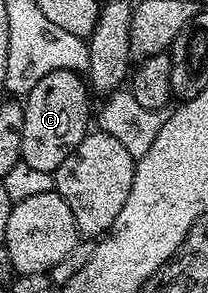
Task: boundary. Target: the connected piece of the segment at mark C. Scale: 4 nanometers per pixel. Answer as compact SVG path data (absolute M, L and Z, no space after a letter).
M73 69L52 71L52 75L44 75L30 93L25 94L22 110L24 111L24 143L22 159L28 167L36 167L36 171L53 173L70 152L85 139L92 125L92 109L90 113L90 93L87 82L82 82L83 74Z

